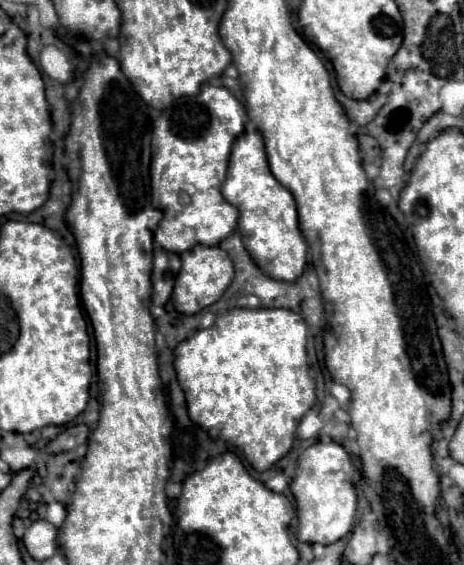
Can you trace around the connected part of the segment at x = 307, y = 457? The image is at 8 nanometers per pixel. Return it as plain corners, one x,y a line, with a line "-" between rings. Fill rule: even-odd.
320,442
306,448
296,462
296,476
290,484
290,490
296,500
298,510
298,540
300,542
318,542
332,544
344,538
356,520
356,484
354,484
354,464
348,452
336,446
320,446

